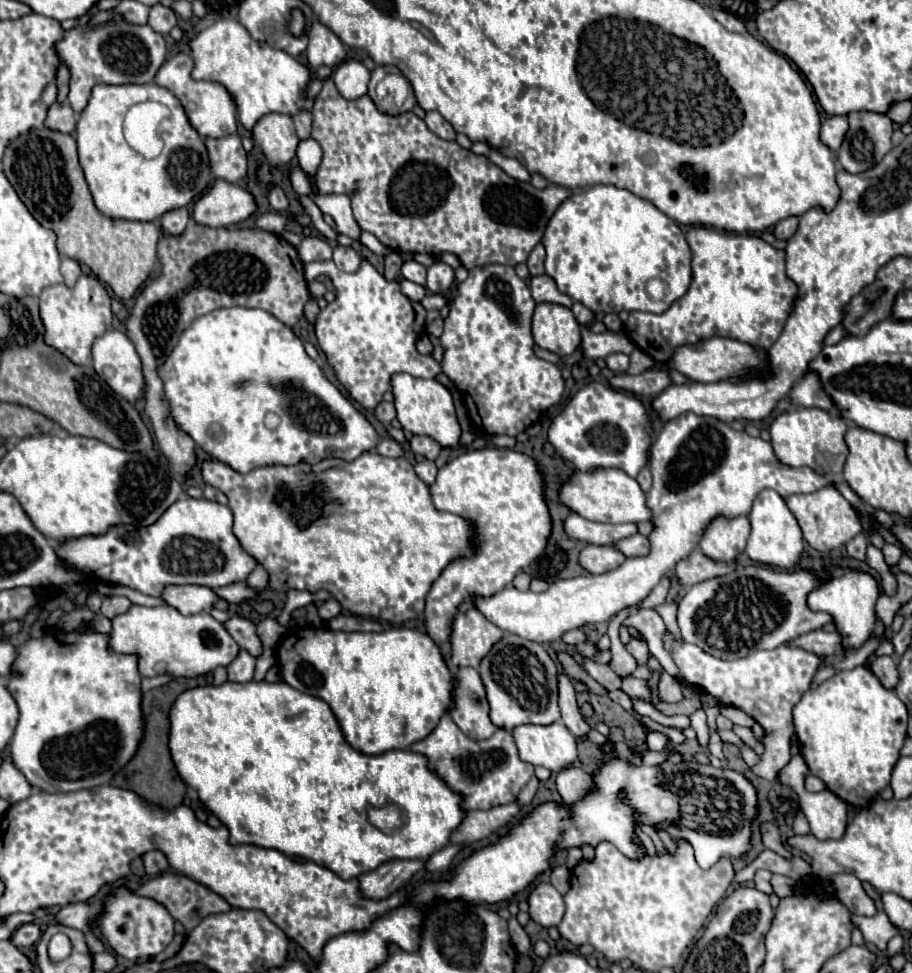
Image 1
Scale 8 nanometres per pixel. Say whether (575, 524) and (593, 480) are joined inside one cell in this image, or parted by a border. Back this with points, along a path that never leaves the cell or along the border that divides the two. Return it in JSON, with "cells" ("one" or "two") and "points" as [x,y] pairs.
{"cells":"two","points":[[572,512],[578,513],[579,515],[581,515],[581,517],[589,519],[589,521],[596,521],[599,523],[636,524]]}

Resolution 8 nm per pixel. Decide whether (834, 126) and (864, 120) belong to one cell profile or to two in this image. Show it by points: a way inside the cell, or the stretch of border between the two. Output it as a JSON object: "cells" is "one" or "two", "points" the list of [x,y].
{"cells":"two","points":[[835,153],[843,144],[845,133],[847,133],[847,131],[849,130],[849,122],[847,121],[846,116]]}

